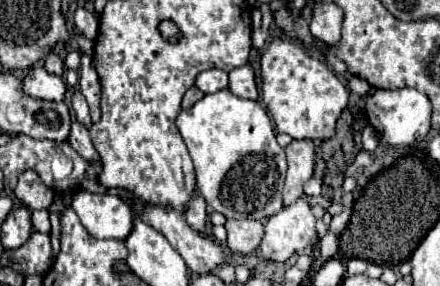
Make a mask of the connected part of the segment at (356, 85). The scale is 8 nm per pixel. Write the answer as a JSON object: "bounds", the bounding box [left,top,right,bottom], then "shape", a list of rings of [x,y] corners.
{"bounds":[347,76,371,96],"shape":[[[351,76],[351,78],[347,80],[347,86],[349,86],[349,90],[351,90],[353,94],[357,94],[357,96],[365,96],[365,94],[369,92],[369,88],[371,88],[365,80],[361,80],[361,78],[357,78],[357,76]]]}

